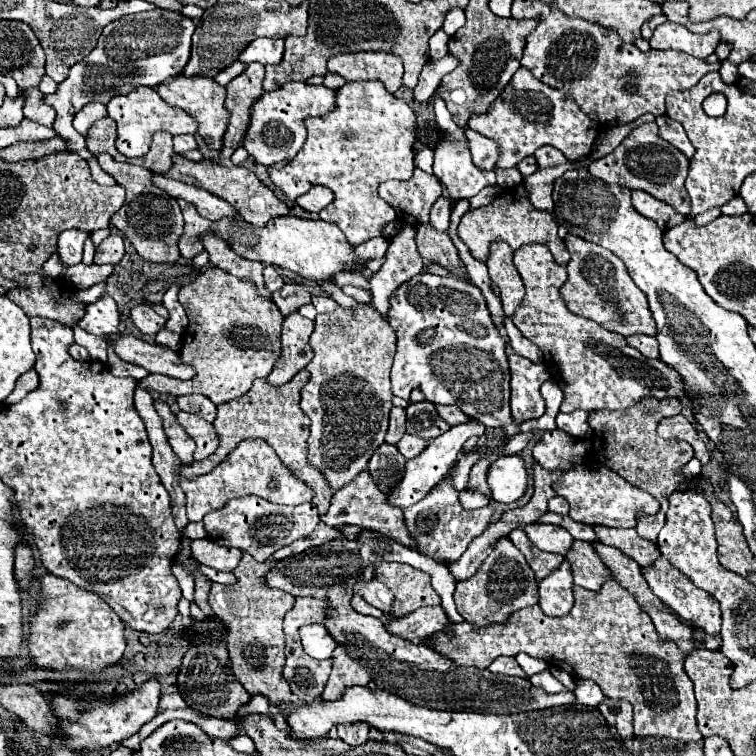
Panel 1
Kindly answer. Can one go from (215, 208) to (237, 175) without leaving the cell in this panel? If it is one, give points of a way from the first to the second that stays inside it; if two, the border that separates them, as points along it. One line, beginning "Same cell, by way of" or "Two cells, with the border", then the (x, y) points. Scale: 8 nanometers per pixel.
Two cells, with the border (170, 178), (196, 186), (197, 188), (203, 188), (203, 190), (207, 190), (207, 192), (222, 198), (235, 208), (238, 215)

